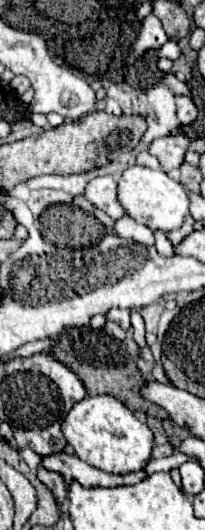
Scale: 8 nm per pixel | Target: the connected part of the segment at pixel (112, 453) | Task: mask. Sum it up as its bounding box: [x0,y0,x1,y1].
[61,395,153,475]

